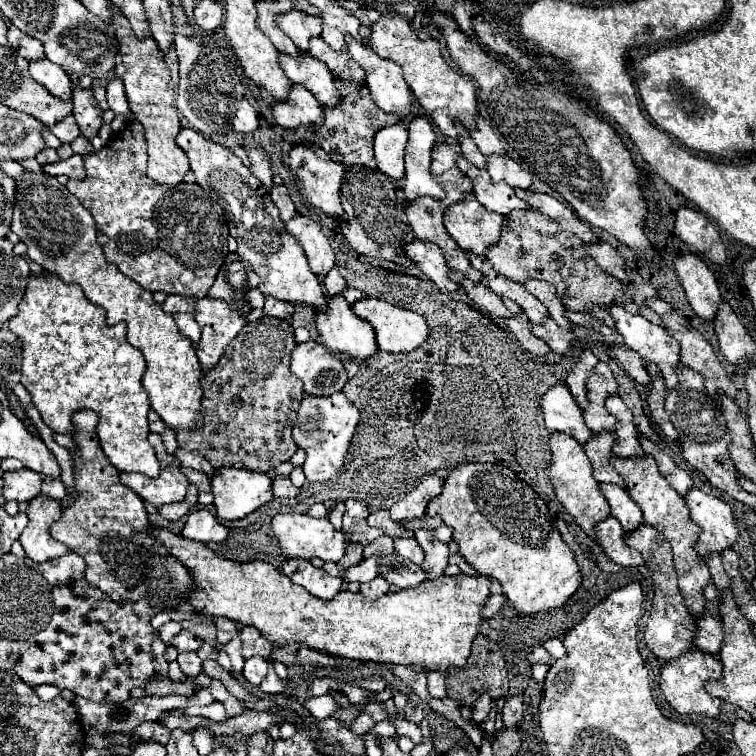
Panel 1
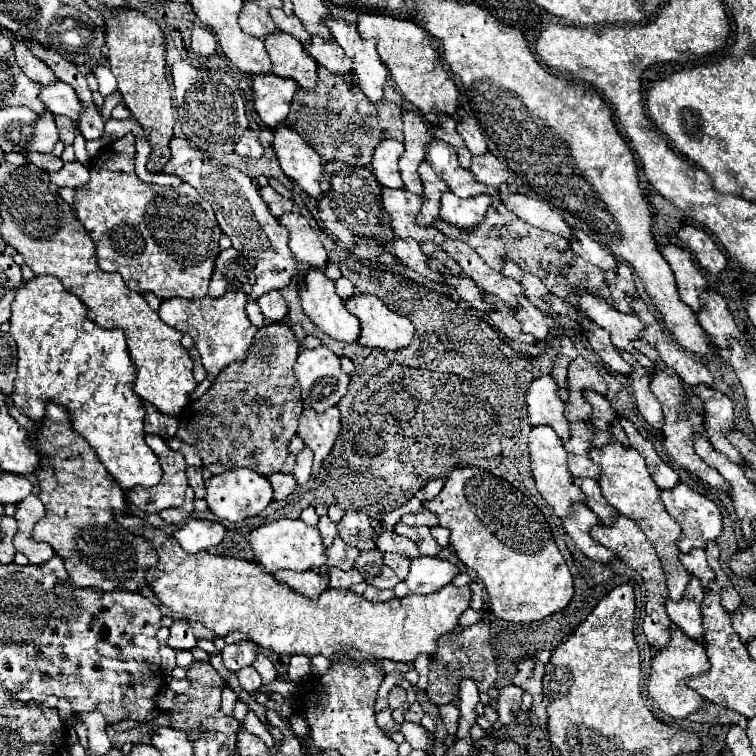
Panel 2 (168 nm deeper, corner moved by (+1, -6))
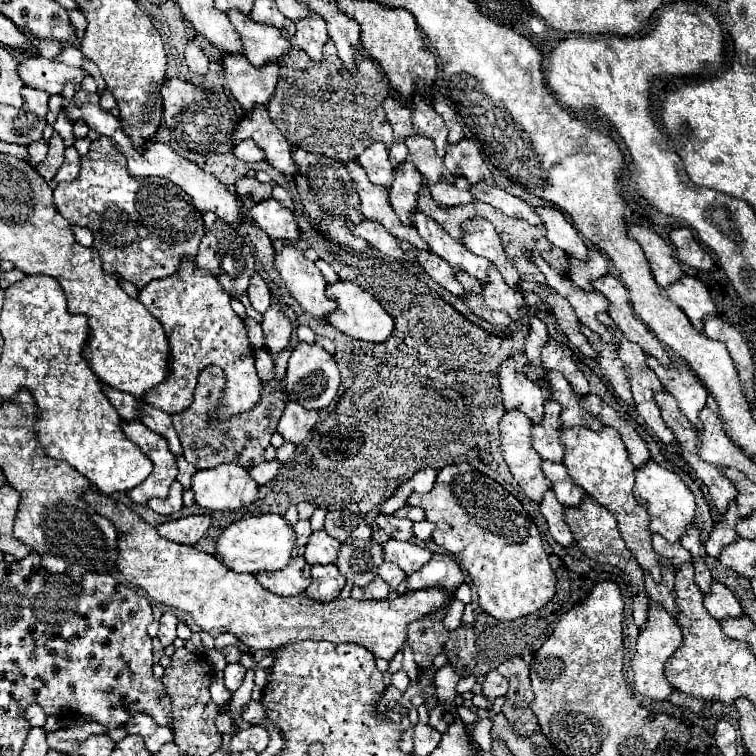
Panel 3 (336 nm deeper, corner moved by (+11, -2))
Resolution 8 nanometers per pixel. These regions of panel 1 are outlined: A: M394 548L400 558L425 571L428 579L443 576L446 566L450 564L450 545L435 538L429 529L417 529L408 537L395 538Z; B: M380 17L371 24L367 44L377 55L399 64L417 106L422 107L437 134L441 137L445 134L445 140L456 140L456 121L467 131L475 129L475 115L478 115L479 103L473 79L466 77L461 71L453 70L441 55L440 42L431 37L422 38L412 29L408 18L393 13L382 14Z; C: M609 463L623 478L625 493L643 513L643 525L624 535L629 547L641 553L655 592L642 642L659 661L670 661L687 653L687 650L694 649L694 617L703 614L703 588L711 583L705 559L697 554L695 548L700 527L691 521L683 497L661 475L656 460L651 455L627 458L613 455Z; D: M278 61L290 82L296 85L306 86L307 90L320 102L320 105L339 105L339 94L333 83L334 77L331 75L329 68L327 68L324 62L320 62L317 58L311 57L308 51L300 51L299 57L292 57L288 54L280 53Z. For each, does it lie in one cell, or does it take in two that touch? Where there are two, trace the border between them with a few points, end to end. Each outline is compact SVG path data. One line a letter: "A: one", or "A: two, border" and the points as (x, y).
A: two, border (412, 534), (423, 552), (421, 567)
B: one
C: two, border (644, 523), (652, 525), (670, 545), (678, 590), (683, 598), (684, 605), (694, 616)
D: one

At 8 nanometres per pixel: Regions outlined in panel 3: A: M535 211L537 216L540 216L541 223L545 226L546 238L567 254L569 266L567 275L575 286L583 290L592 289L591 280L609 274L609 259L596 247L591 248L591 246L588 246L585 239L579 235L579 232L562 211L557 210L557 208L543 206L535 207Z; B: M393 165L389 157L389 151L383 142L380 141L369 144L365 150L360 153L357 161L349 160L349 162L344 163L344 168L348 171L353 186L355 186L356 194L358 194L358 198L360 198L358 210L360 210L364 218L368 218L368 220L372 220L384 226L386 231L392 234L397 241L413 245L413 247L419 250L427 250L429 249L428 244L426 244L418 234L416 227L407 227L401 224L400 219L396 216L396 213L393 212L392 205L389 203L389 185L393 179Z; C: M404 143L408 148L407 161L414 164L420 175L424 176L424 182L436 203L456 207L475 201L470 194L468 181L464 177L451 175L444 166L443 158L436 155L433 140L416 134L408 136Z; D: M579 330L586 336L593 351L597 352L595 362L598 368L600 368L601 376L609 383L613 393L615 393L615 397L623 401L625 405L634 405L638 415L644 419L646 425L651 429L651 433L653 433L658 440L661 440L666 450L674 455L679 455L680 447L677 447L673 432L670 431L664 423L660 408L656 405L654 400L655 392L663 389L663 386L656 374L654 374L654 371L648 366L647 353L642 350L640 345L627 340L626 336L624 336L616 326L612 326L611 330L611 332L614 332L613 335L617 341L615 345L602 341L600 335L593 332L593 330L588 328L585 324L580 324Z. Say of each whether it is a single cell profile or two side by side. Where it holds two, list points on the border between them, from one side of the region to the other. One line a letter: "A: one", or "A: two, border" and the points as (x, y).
A: two, border (589, 246), (587, 255), (584, 258), (567, 257)
B: two, border (356, 161), (373, 183), (388, 187)
C: two, border (455, 176), (451, 180), (441, 177), (428, 185)
D: two, border (615, 345), (616, 354), (623, 365), (634, 404)

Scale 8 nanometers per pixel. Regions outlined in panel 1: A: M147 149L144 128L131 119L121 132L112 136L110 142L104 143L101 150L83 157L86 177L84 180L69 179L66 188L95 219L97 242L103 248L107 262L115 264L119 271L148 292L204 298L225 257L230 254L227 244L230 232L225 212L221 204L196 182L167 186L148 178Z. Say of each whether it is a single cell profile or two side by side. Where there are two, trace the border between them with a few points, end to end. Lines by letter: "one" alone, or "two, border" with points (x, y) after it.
A: one

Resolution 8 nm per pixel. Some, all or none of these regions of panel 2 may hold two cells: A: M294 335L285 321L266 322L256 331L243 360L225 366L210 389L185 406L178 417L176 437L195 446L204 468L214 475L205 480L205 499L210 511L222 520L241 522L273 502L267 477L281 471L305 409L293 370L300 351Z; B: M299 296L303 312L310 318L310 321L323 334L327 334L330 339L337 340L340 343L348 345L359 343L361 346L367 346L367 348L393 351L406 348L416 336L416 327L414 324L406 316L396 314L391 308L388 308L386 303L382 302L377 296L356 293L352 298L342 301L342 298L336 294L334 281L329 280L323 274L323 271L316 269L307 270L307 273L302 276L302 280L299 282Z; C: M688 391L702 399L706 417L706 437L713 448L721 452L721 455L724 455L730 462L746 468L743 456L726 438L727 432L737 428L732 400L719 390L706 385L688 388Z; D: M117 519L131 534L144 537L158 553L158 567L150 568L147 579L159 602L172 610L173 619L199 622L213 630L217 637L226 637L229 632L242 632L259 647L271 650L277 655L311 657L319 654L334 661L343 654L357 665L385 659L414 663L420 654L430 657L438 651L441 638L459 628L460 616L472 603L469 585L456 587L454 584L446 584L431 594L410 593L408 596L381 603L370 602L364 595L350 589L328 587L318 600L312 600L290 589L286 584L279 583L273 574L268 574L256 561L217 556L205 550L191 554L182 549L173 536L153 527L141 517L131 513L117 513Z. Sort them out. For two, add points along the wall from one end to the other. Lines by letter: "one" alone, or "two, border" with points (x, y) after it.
A: two, border (214, 475), (227, 469), (245, 466), (254, 469), (266, 477)
B: two, border (345, 301), (345, 307), (360, 324), (358, 342)
C: one
D: one

